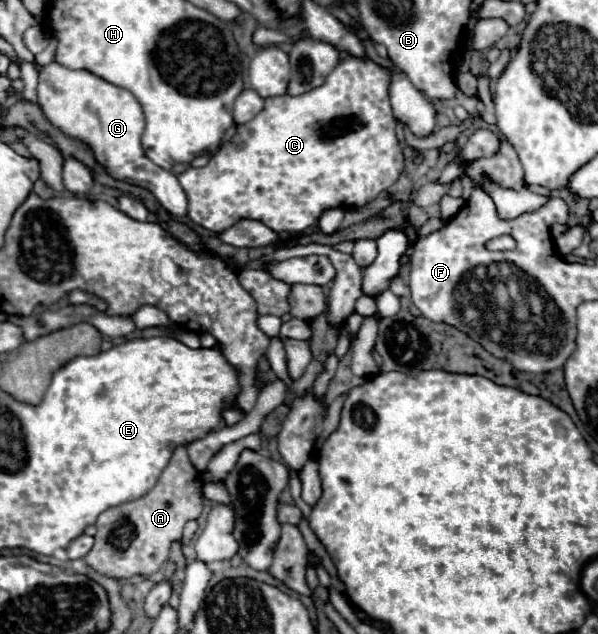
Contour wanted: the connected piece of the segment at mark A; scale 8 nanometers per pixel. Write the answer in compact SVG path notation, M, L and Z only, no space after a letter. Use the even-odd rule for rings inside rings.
M177 446L171 462L159 476L155 488L131 502L107 508L99 514L95 528L97 534L93 548L85 556L85 562L97 572L111 578L131 578L137 574L155 574L169 558L173 540L179 540L187 520L193 520L203 510L203 480L189 462L185 446Z

